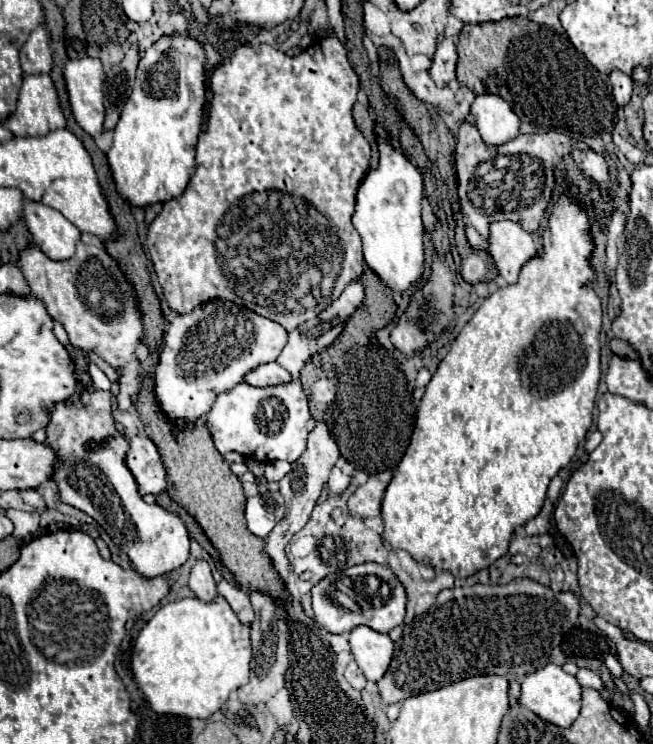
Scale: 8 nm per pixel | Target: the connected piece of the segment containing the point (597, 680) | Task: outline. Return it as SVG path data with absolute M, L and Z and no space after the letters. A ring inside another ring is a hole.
M579 669L577 681L579 681L583 687L593 687L593 689L601 691L601 677L599 677L595 671L591 671L591 669Z

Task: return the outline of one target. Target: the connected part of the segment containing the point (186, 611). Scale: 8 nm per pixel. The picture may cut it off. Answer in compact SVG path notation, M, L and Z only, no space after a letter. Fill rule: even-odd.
M223 595L213 601L187 597L163 605L141 629L131 669L137 685L155 713L209 719L229 695L249 681L251 673L251 627L241 623Z

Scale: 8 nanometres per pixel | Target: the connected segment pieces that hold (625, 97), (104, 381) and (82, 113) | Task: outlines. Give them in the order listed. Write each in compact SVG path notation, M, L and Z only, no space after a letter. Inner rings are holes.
M615 71L615 73L609 75L609 81L613 85L613 97L615 97L617 105L625 107L629 103L629 99L631 99L631 89L633 89L631 77L627 77L625 73Z
M90 363L88 372L91 375L93 381L93 389L105 390L111 388L112 383L107 376L98 368L95 364Z
M81 57L65 63L63 79L75 121L91 137L103 133L103 77L101 61Z

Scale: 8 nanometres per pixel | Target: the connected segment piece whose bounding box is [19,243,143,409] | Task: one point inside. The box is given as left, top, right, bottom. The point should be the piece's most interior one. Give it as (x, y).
(99, 315)

